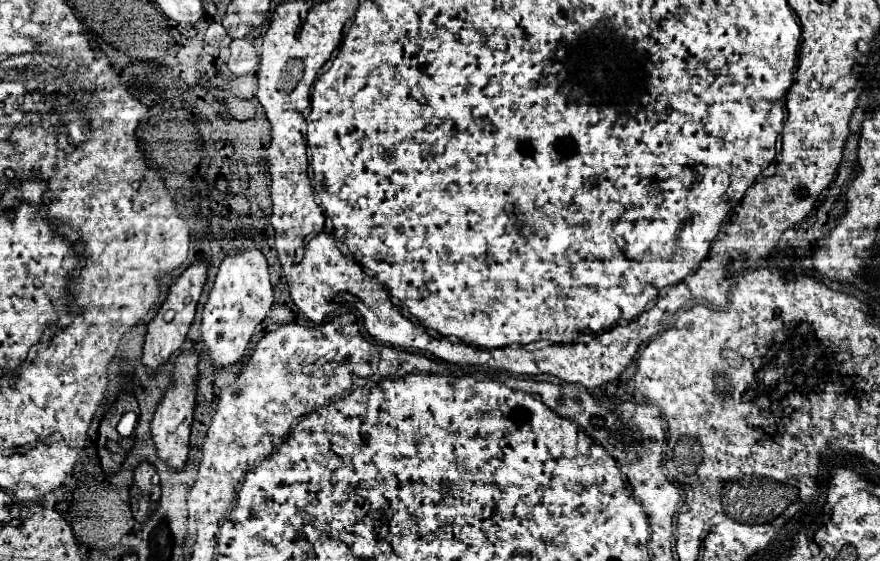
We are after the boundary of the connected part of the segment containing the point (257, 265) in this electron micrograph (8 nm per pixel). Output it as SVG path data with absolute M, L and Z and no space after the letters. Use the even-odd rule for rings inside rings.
M259 248L229 250L219 266L209 300L203 306L201 336L209 348L215 366L229 366L237 362L253 336L257 324L273 306L273 286L269 280L269 264Z

